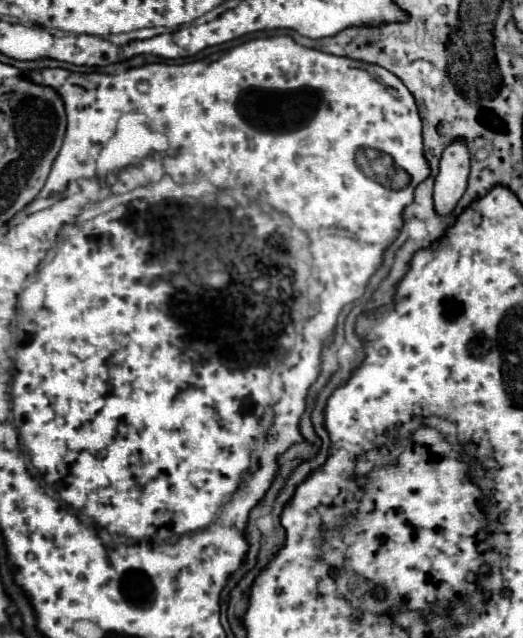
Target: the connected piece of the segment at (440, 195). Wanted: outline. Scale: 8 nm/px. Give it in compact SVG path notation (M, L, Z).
M454 139L442 153L434 181L434 205L438 215L450 215L466 191L470 153L464 139Z

